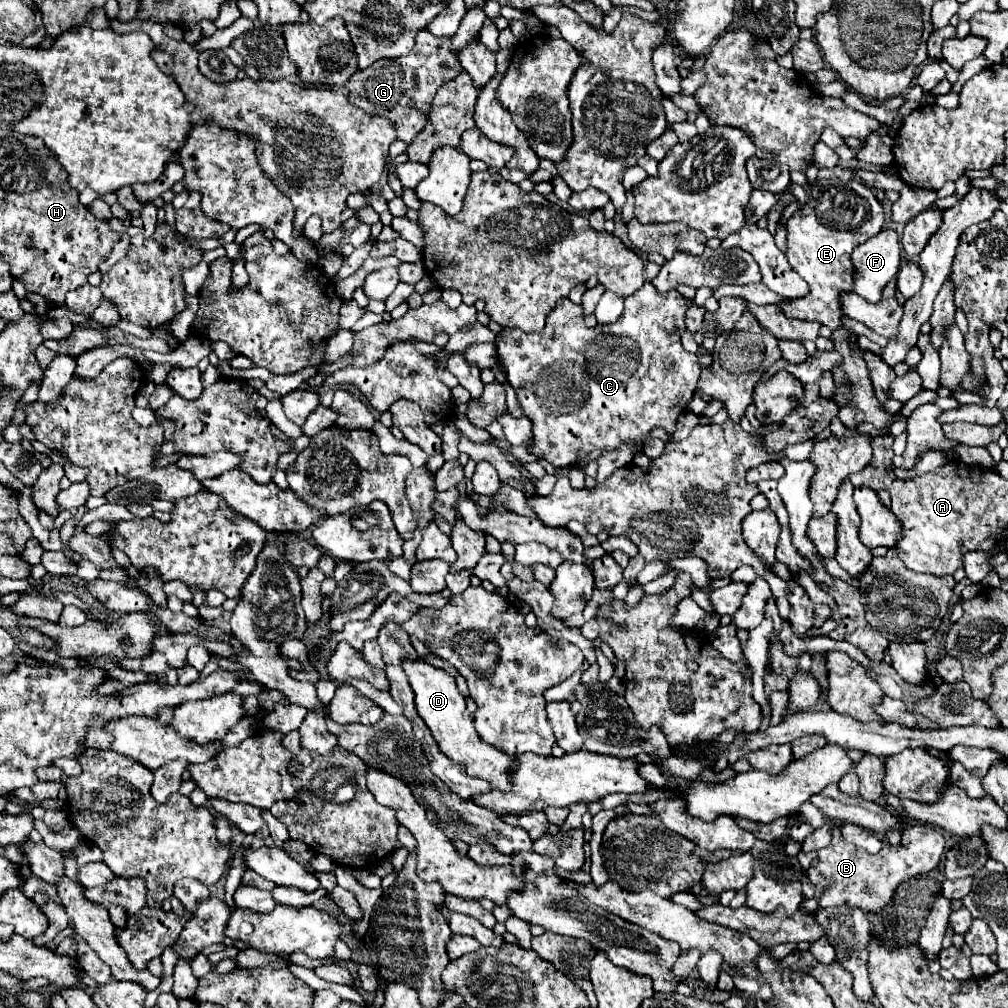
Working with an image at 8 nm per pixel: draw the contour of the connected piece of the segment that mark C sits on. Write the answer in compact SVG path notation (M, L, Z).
M644 282L626 302L618 322L586 328L582 306L570 298L562 298L546 318L542 332L504 328L496 336L497 360L506 370L506 380L516 390L522 414L532 422L532 444L528 452L548 460L552 466L572 466L596 450L610 452L622 442L646 438L662 420L676 420L686 410L700 372L712 362L710 356L704 360L698 354L688 354L680 344L680 334L686 328L684 314L692 304L690 298L676 290L658 294L652 282Z

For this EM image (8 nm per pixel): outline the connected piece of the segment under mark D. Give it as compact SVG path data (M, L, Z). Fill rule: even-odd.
M422 660L404 662L404 672L410 680L410 686L416 694L416 710L418 716L424 720L424 724L430 728L432 738L436 740L438 748L454 762L464 764L466 772L474 778L480 778L484 782L488 782L492 788L498 788L502 792L510 790L510 774L512 770L516 770L516 762L512 756L498 752L494 746L482 742L478 738L478 732L474 730L474 720L470 716L470 712L466 710L466 700L460 694L454 678L440 668L434 668Z

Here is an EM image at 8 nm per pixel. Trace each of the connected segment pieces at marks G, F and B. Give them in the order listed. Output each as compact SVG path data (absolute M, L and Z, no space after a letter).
M420 30L408 56L378 60L370 68L356 72L354 78L350 78L350 82L346 84L348 98L364 112L388 118L390 124L398 130L398 138L410 144L418 130L426 126L426 114L430 112L438 86L458 76L460 70L460 60L450 50L450 38L440 40L426 30Z
M882 230L854 248L850 260L854 262L852 292L866 302L878 304L882 300L882 288L898 274L900 236L894 230Z
M834 824L832 826L832 842L828 848L818 850L818 864L808 868L808 882L814 886L814 898L818 900L820 908L830 908L830 906L854 906L860 908L862 912L868 914L878 914L884 910L884 906L890 904L894 892L898 890L900 882L906 882L914 876L926 874L930 870L934 870L944 854L944 836L940 834L940 830L932 824L914 824L902 830L902 840L900 846L884 846L878 854L868 854L866 850L862 850L856 844L850 844L842 838L842 826Z

